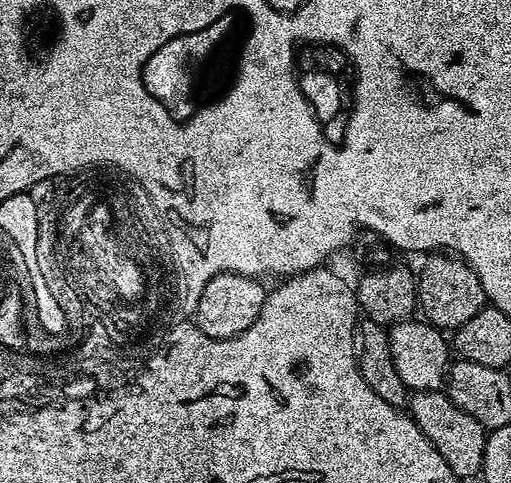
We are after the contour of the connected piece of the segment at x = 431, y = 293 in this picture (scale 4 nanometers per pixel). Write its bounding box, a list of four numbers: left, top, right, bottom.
[416,252,488,332]

